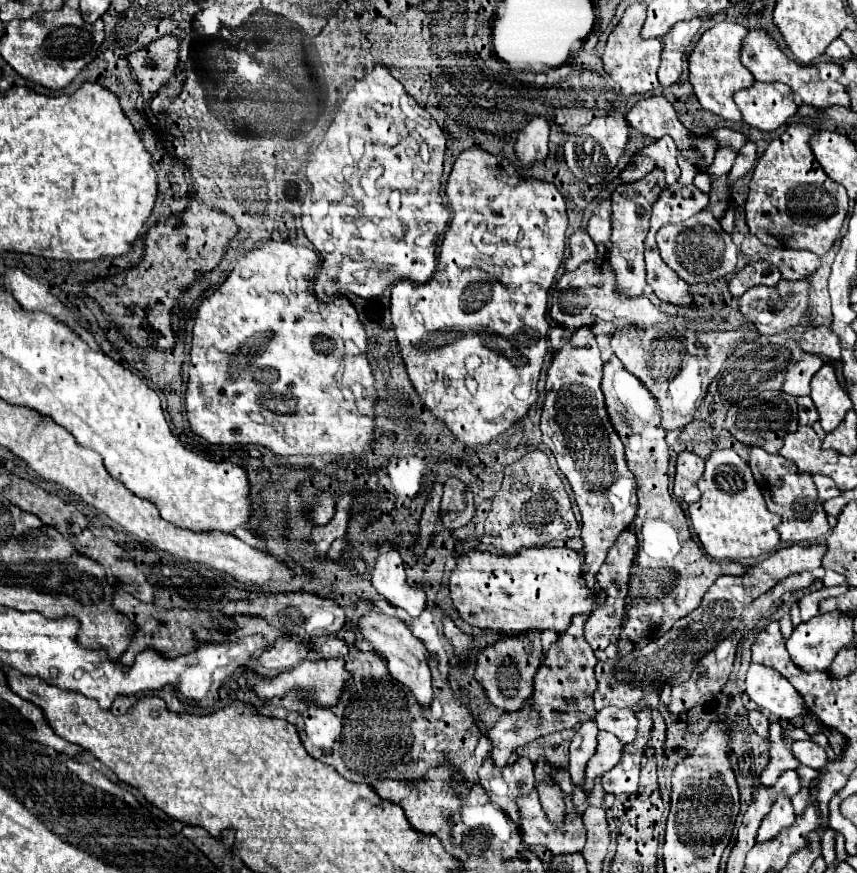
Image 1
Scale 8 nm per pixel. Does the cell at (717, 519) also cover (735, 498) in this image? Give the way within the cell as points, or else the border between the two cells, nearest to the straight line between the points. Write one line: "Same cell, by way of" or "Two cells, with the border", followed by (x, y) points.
Same cell, by way of (725, 523)

